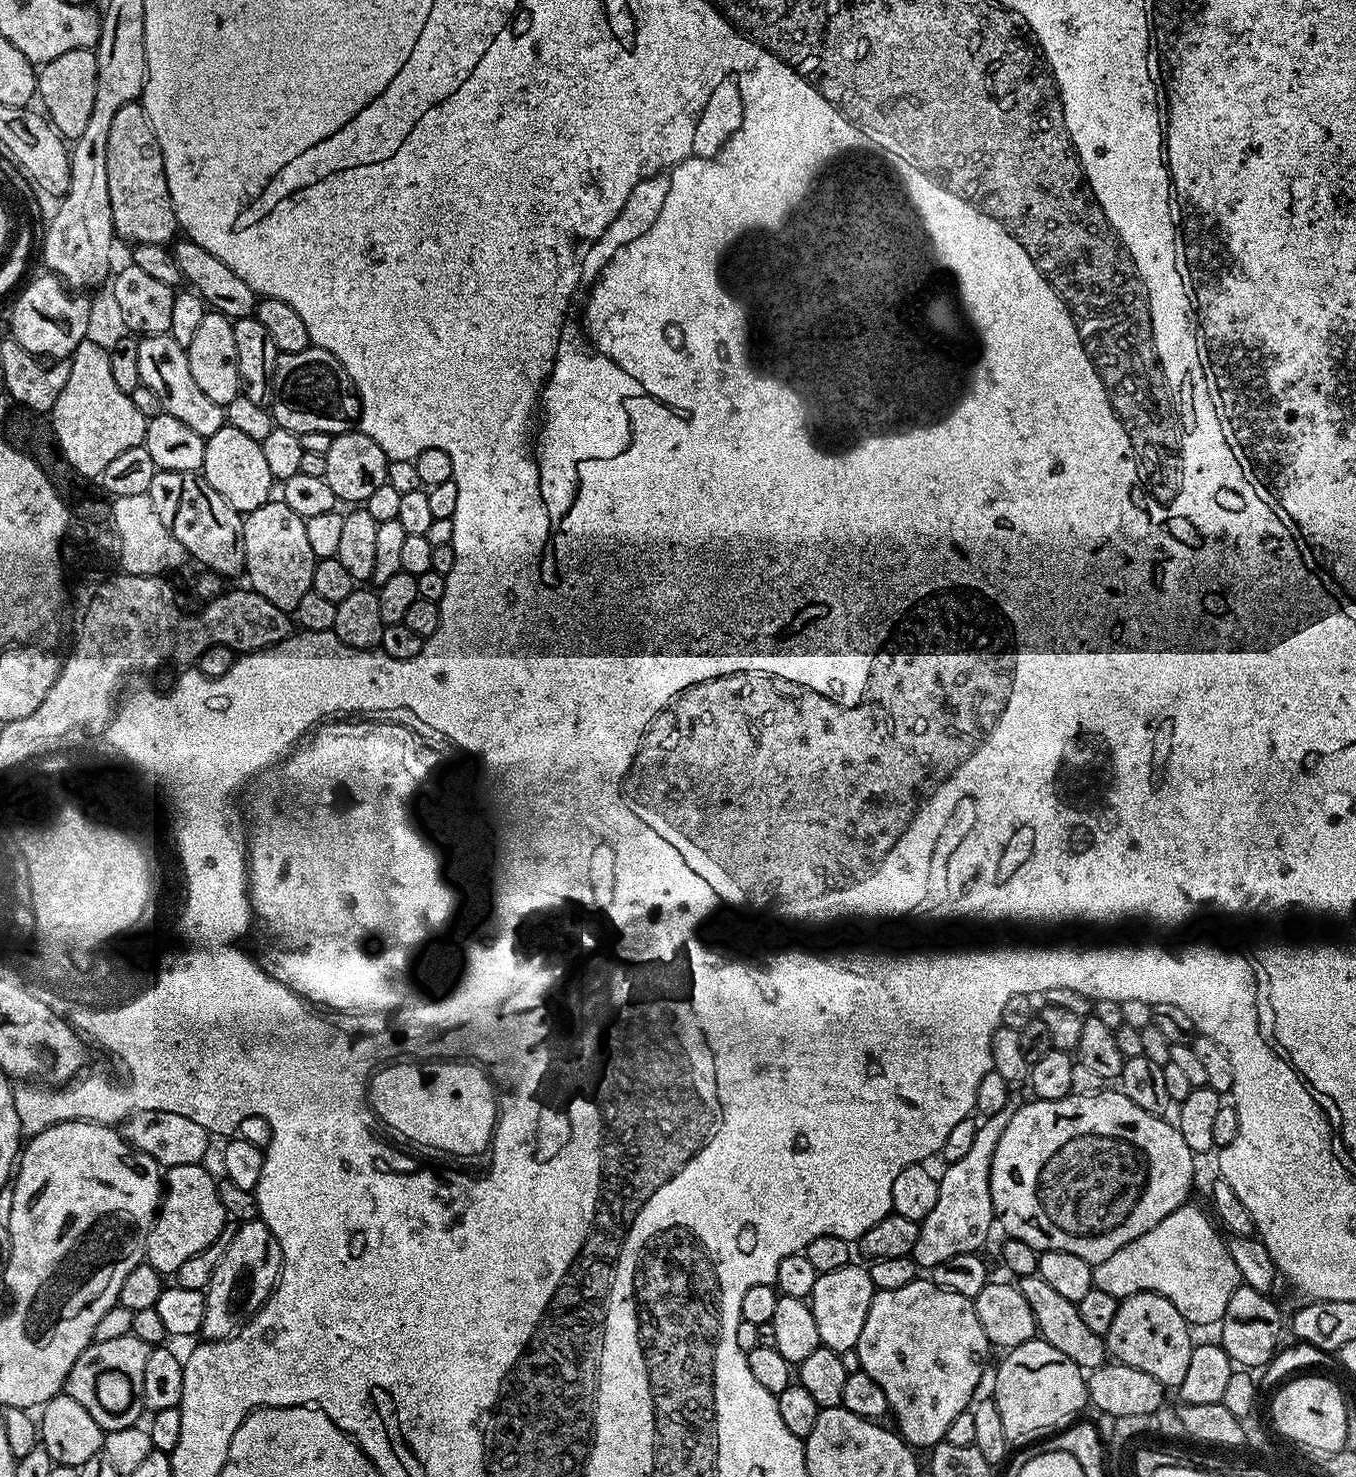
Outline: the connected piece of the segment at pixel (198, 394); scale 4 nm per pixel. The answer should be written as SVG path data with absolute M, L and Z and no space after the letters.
M169 334L163 336L140 336L138 339L138 374L143 387L154 390L154 395L158 397L158 402L163 415L178 418L178 422L190 426L194 434L202 437L218 434L226 426L224 410L221 405L210 402L206 394L202 394L202 389L198 387L198 382L194 382L194 374L190 374L190 362L188 361L187 351L174 340Z

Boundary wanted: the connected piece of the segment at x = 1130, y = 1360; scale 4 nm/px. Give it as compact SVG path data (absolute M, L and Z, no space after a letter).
M1139 1292L1120 1300L1118 1314L1114 1314L1114 1322L1106 1337L1106 1352L1115 1363L1134 1366L1134 1370L1142 1370L1158 1378L1165 1389L1176 1390L1190 1363L1194 1347L1191 1331L1188 1320L1178 1314L1165 1296L1156 1292Z

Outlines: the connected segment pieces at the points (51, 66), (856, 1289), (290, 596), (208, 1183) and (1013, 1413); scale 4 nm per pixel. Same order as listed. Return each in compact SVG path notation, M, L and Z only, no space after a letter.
M91 48L69 50L54 58L54 62L43 65L36 77L36 90L38 100L44 103L43 111L52 127L65 141L77 140L83 134L94 110L94 94L98 90L98 62L95 51Z
M849 1262L838 1270L830 1270L817 1275L814 1282L814 1290L810 1297L810 1307L814 1314L814 1322L818 1325L818 1338L823 1347L829 1348L836 1353L842 1353L855 1348L858 1342L858 1334L862 1334L862 1326L866 1326L866 1314L870 1314L870 1302L876 1295L877 1289L874 1282L870 1282L870 1274L863 1263Z
M268 502L244 516L244 572L248 576L247 583L251 591L262 594L266 602L274 602L274 606L285 610L295 610L302 594L312 590L317 558L313 550L310 550L304 523L304 517L294 514L294 510L290 510L290 506L286 506L284 502Z
M198 1163L167 1169L166 1187L144 1251L147 1264L162 1274L174 1274L186 1258L194 1258L194 1254L206 1250L225 1226L224 1207L216 1189L217 1177L212 1177L204 1167Z
M1033 1338L1022 1342L1022 1346L1011 1349L1005 1356L1008 1357L1001 1362L1000 1369L996 1372L994 1399L998 1406L998 1414L1002 1414L1002 1426L1006 1430L1009 1445L1023 1446L1041 1438L1047 1438L1061 1426L1067 1425L1075 1417L1072 1416L1075 1412L1089 1407L1085 1369L1070 1362L1070 1358L1066 1358L1066 1354L1054 1350L1054 1346L1050 1346L1050 1342Z

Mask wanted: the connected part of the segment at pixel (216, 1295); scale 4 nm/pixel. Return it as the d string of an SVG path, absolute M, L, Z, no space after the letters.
M257 1218L243 1221L237 1227L230 1246L226 1246L226 1254L222 1254L218 1266L214 1266L214 1274L204 1292L206 1318L200 1327L203 1339L227 1340L236 1335L272 1295L283 1262L278 1238L274 1238L263 1220Z

